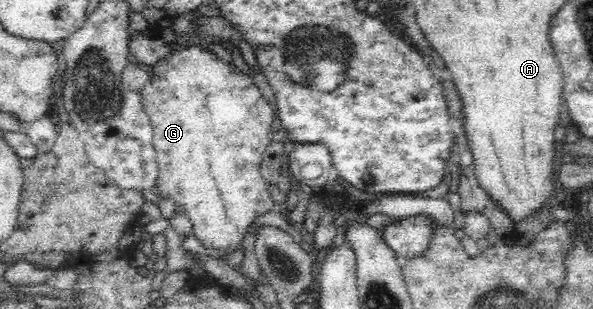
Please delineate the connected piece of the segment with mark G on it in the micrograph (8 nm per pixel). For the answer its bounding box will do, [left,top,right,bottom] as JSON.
[139,43,274,254]

